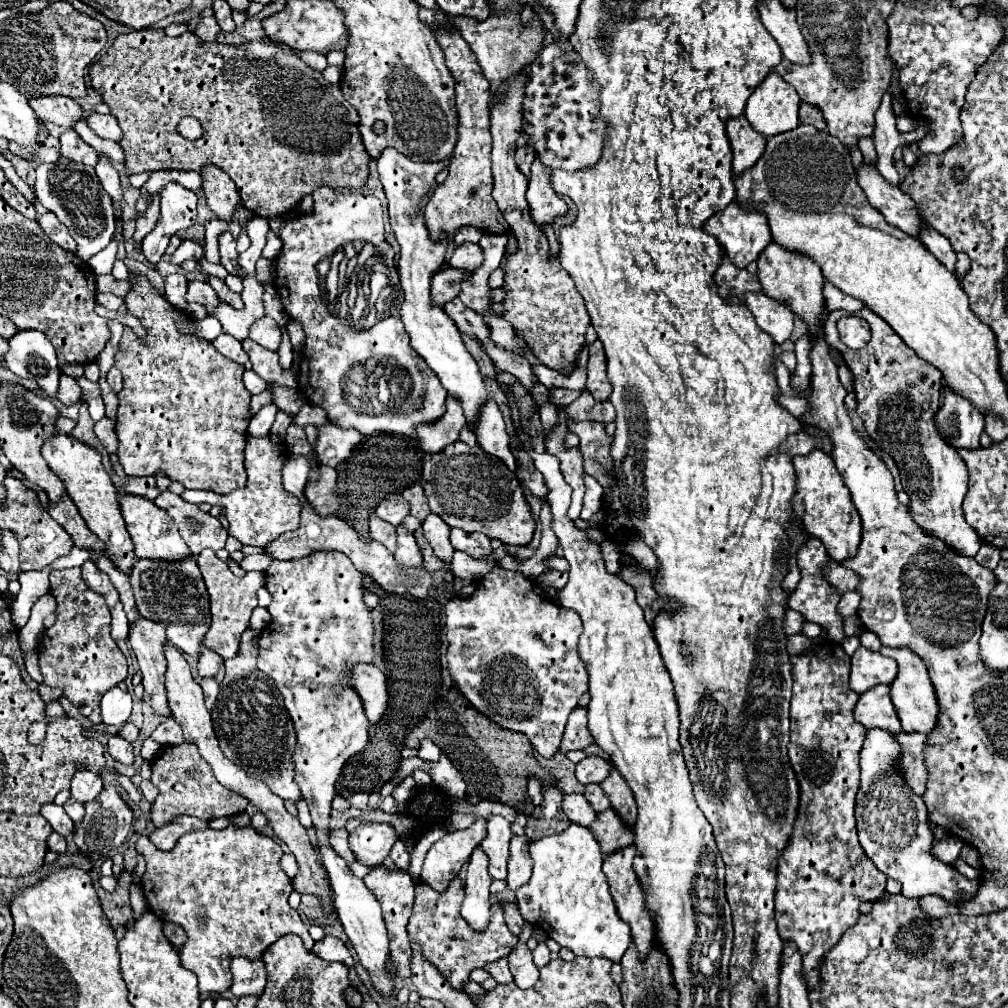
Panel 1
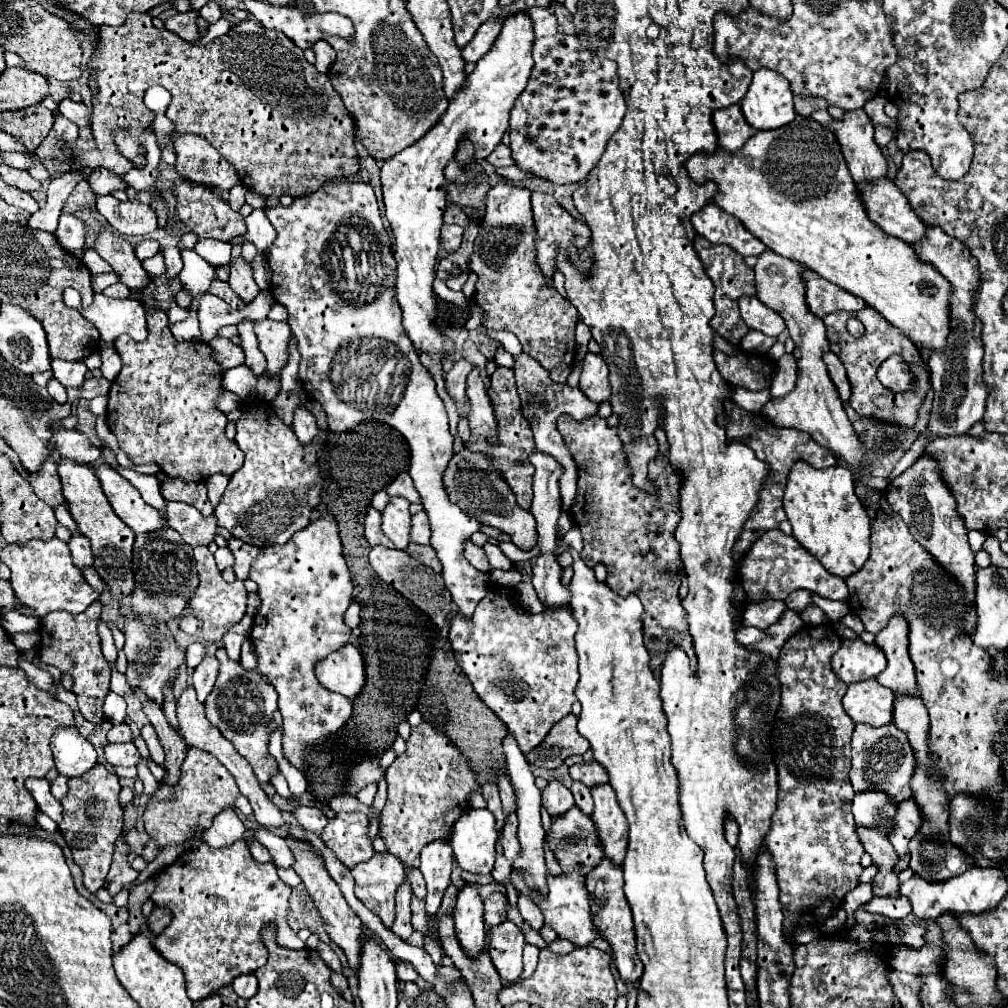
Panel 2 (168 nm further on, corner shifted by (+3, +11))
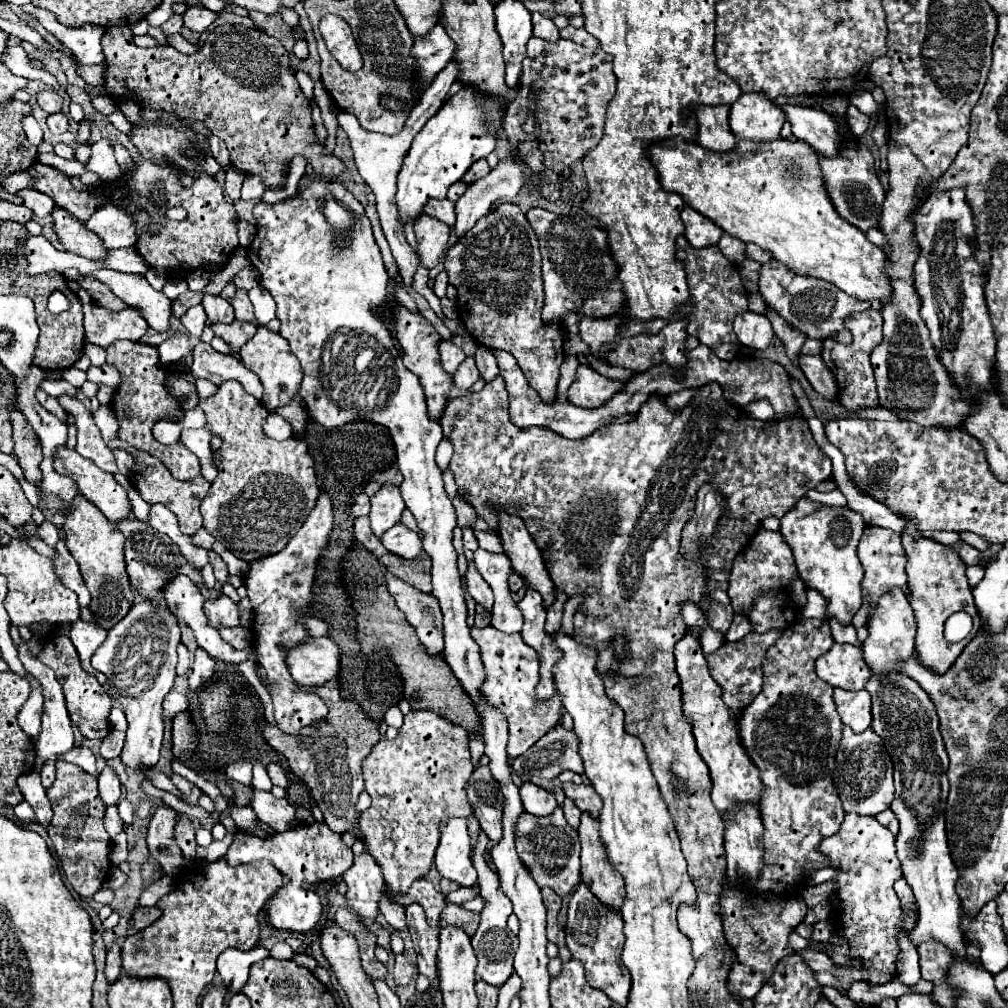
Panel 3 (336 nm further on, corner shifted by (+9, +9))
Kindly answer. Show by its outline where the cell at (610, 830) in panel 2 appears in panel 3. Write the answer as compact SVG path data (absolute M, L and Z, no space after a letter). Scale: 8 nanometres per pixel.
M583 813L579 825L581 841L581 881L585 881L591 891L609 909L621 909L623 905L623 877L611 867L603 841L599 839L599 819Z

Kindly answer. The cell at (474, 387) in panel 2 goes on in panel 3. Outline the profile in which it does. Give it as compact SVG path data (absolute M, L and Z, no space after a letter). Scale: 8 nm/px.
M467 357L467 359L459 365L459 369L455 371L455 375L453 375L453 383L455 383L455 387L461 389L461 391L469 391L471 385L473 385L477 379L479 379L479 369L477 369L473 357Z

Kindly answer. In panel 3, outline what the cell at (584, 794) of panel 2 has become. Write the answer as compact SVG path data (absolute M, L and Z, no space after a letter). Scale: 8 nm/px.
M565 799L565 801L563 801L563 813L565 813L567 823L569 823L573 829L577 829L577 827L579 827L581 811L579 811L579 807L575 807L575 803L571 803L571 799Z

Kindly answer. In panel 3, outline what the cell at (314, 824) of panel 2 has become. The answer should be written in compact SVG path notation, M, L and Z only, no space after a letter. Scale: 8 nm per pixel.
M255 791L251 807L263 823L271 825L277 831L287 831L297 825L295 807L287 799L277 799L265 791Z

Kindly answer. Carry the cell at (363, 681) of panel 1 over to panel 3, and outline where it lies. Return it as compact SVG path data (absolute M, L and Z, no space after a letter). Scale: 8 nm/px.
M307 639L287 655L287 665L293 679L305 687L323 687L339 677L341 653L333 639Z

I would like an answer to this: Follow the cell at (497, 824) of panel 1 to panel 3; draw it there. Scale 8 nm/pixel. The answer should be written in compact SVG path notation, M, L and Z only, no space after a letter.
M449 819L445 823L435 853L435 865L443 877L457 881L463 887L475 885L477 871L471 861L471 833L467 829L467 819Z

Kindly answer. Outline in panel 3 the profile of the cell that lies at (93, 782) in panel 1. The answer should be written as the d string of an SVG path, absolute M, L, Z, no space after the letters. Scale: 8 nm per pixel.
M21 643L19 645L19 659L21 663L25 665L25 669L35 677L39 679L39 683L43 685L43 695L45 695L45 715L43 715L43 727L41 727L41 733L39 733L39 739L35 743L36 760L35 764L41 766L46 761L59 761L67 751L71 751L75 747L75 739L73 739L73 725L71 725L71 719L69 719L69 713L67 713L67 707L65 707L65 695L63 695L63 687L59 687L59 681L55 679L55 673L39 663L39 659L33 659L27 645Z

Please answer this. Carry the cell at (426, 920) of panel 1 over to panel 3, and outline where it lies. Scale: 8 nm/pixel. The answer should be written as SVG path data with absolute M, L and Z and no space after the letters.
M383 897L381 899L381 915L385 915L385 919L389 921L389 925L395 927L397 931L407 929L407 923L405 923L405 907L403 905L389 903L387 897Z

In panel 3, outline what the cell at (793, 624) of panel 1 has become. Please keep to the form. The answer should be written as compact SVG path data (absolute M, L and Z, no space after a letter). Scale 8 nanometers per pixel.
M735 615L733 627L729 627L729 631L725 633L725 639L737 641L737 639L745 637L749 631L751 631L751 619L747 619L747 615Z

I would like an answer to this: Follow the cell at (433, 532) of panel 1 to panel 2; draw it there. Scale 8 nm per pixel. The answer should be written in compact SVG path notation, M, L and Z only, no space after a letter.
M419 511L411 517L409 541L417 545L429 545L429 523L425 521L425 511Z

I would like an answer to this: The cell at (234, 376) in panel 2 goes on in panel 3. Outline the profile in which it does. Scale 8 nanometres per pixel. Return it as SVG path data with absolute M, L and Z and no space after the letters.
M197 379L197 381L195 381L195 387L197 387L197 395L199 395L201 399L215 395L215 393L217 393L217 389L219 389L215 383L205 381L205 379Z

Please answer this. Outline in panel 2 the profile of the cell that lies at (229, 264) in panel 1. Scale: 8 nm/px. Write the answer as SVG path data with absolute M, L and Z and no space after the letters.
M243 257L231 261L231 277L229 285L245 303L251 303L259 295L259 287L253 281L253 269L249 263L243 261Z

